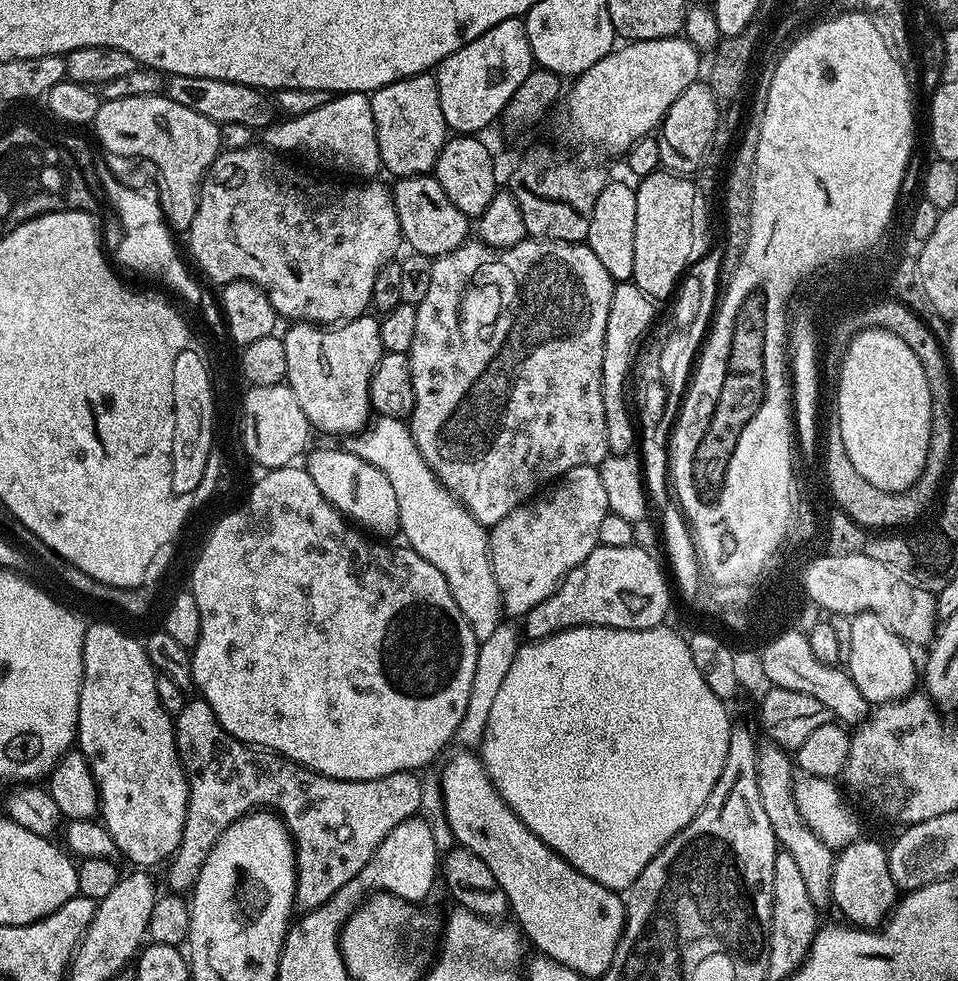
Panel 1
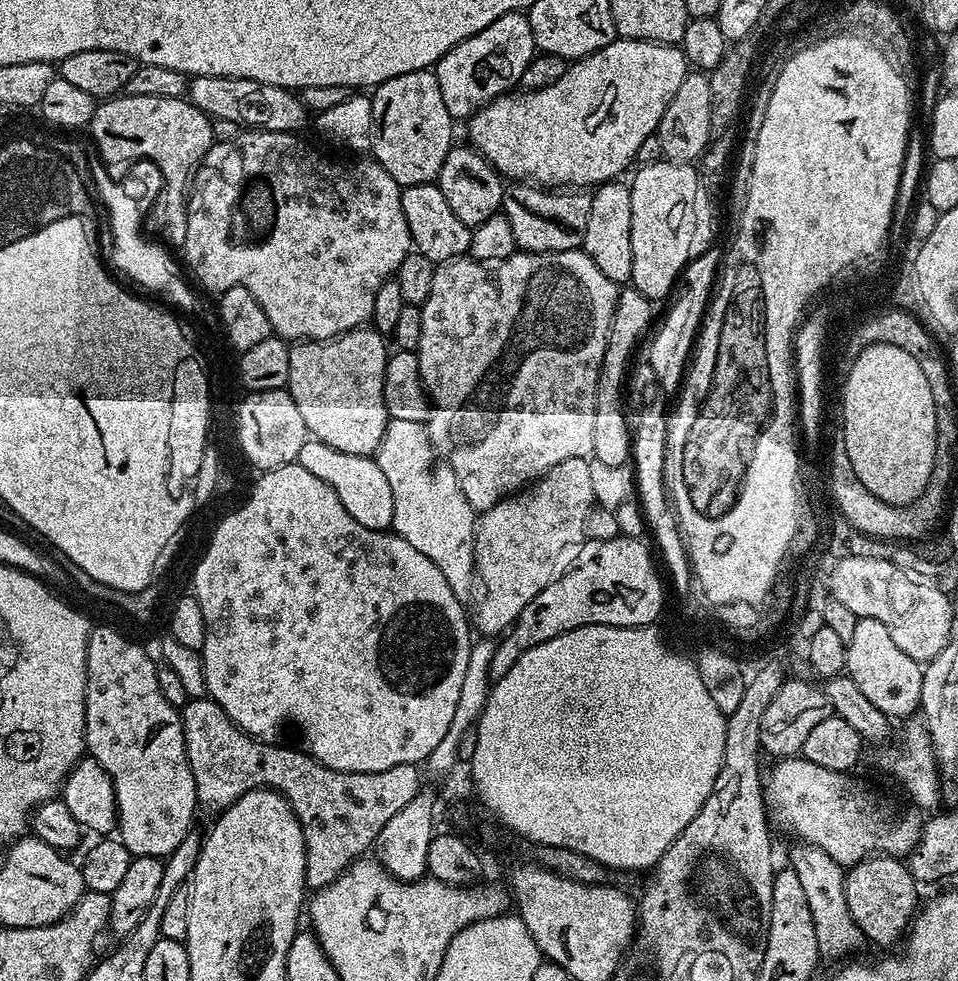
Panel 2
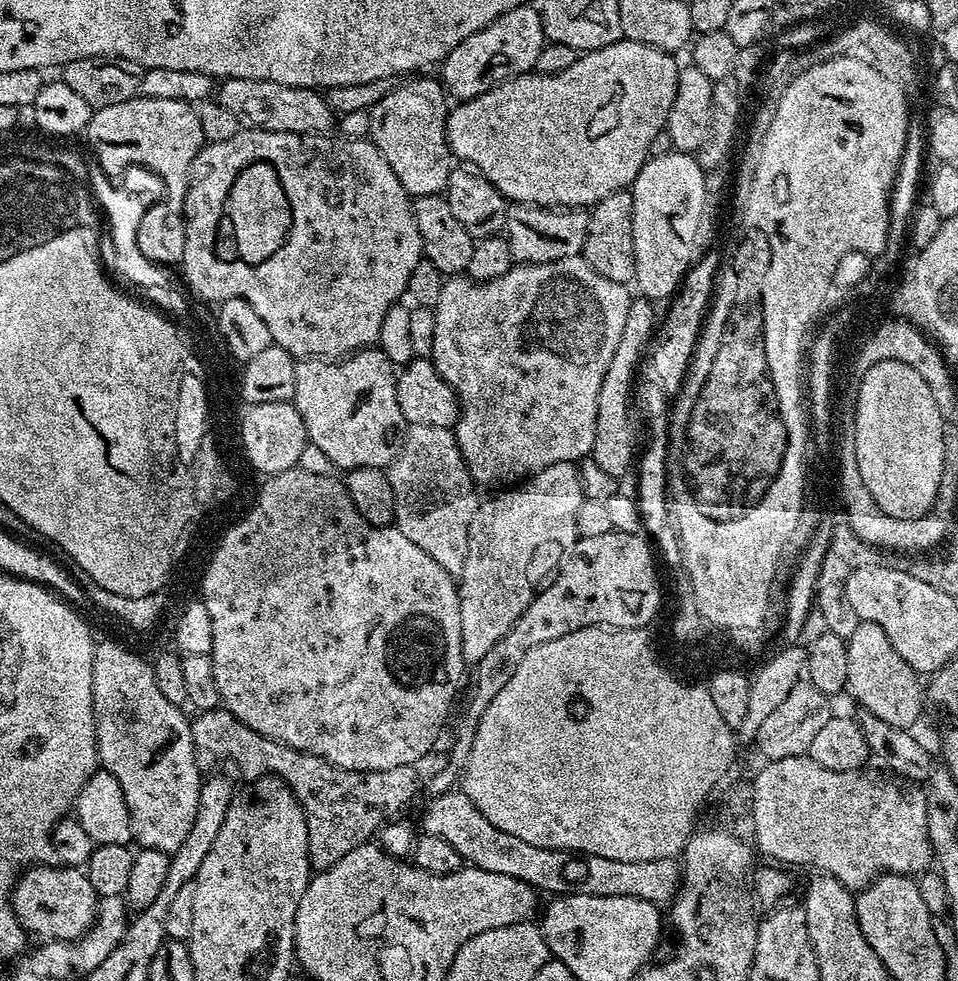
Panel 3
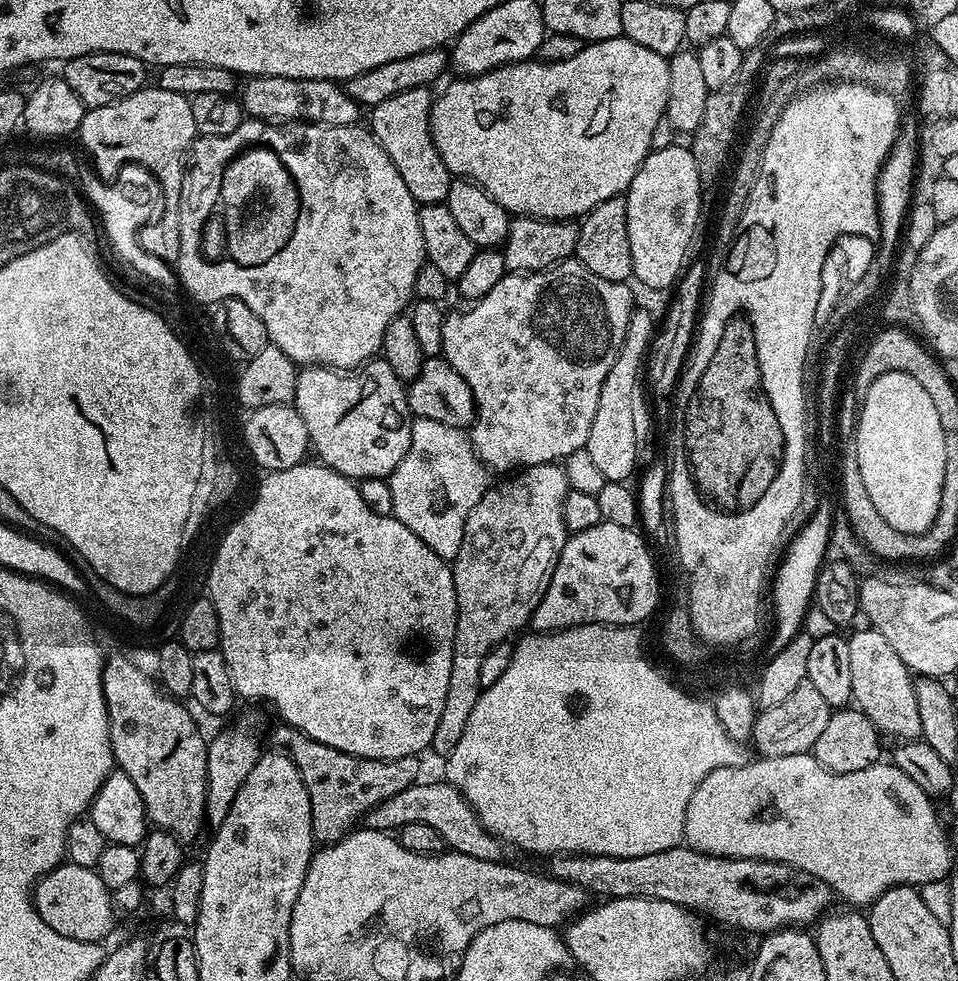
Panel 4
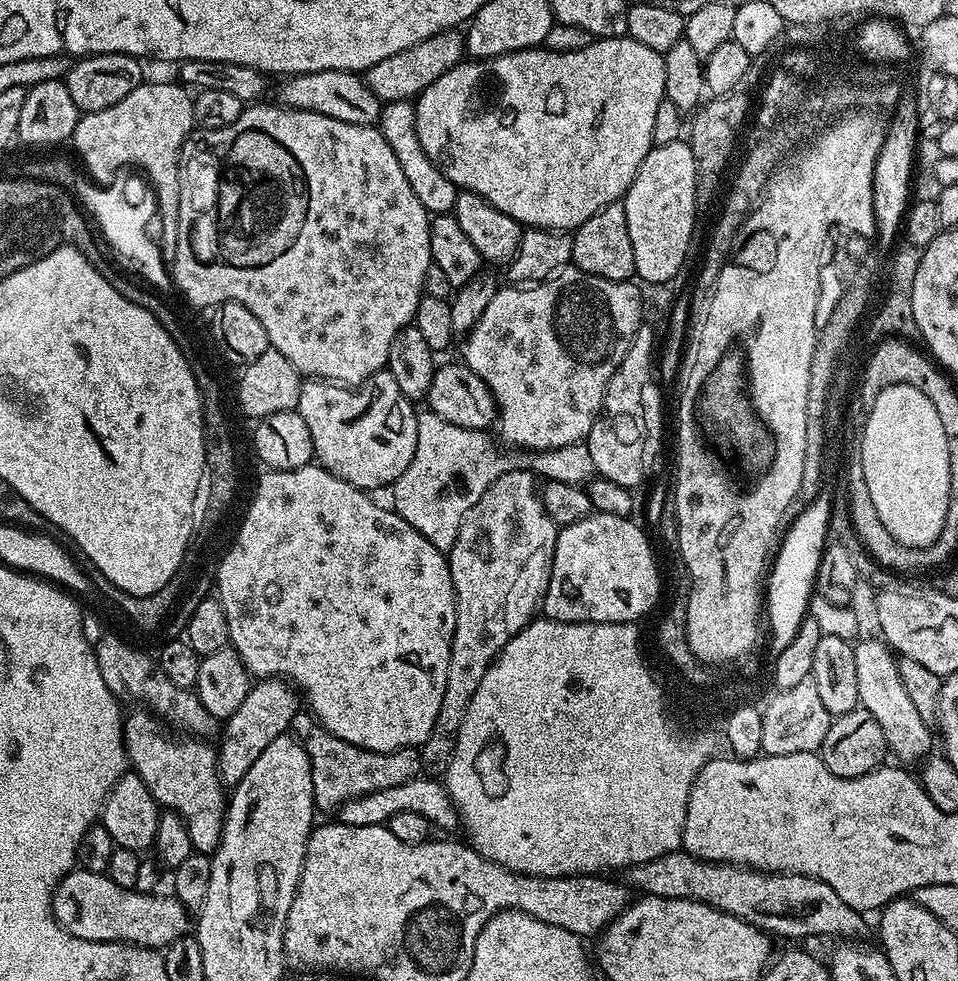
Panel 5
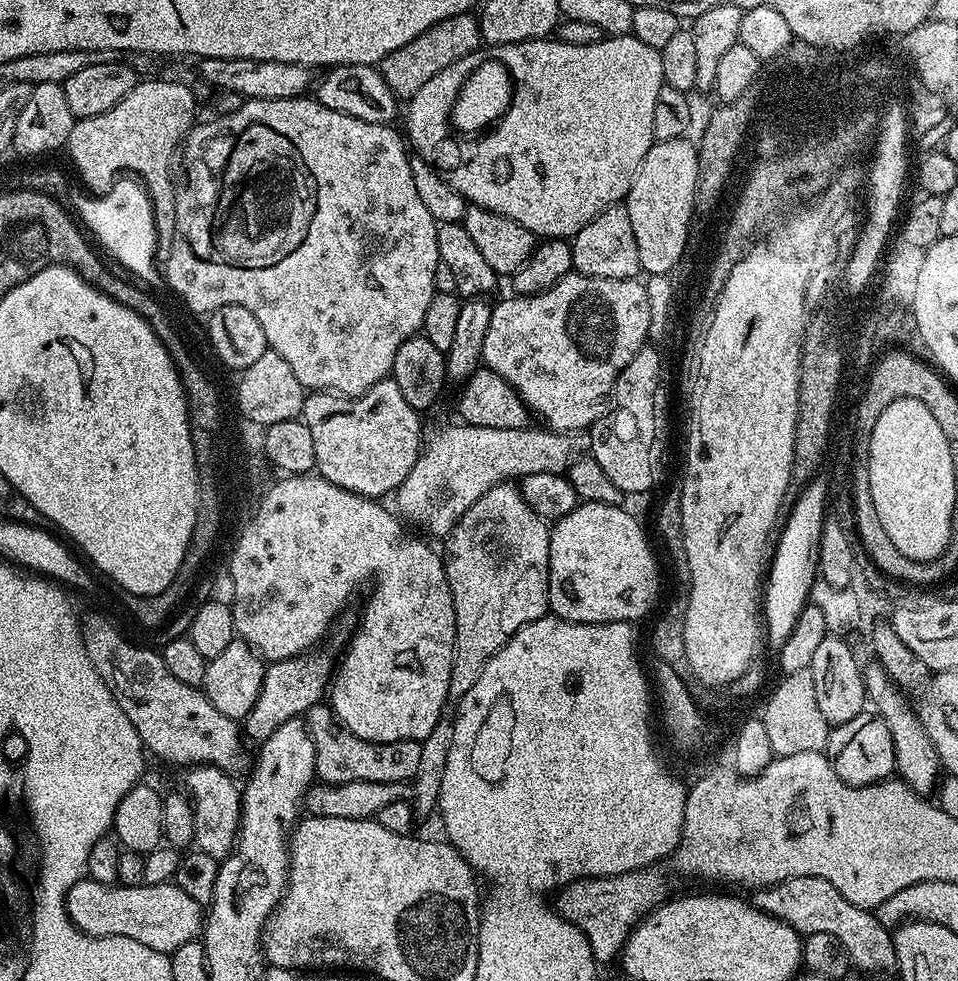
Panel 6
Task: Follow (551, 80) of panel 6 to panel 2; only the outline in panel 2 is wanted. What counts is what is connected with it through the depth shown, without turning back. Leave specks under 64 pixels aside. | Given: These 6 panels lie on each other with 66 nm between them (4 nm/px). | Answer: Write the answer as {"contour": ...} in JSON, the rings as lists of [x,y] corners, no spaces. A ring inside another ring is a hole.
{"contour":[[[617,38],[611,40],[602,50],[584,56],[581,60],[569,63],[564,69],[562,78],[558,78],[558,82],[541,88],[506,92],[504,95],[491,100],[487,108],[479,108],[467,121],[467,143],[475,148],[477,152],[483,154],[485,159],[492,164],[492,167],[500,173],[501,177],[512,182],[527,182],[537,186],[547,186],[552,190],[564,190],[569,186],[576,190],[584,190],[589,187],[587,184],[592,184],[591,186],[606,184],[609,180],[623,177],[623,172],[628,167],[630,167],[629,169],[633,167],[634,161],[639,154],[639,147],[642,146],[642,142],[646,141],[646,138],[649,138],[652,133],[659,129],[662,114],[666,114],[666,106],[670,106],[670,98],[674,98],[678,86],[682,86],[682,82],[688,77],[689,71],[688,60],[679,47],[670,44],[655,44],[645,40],[621,40]]]}

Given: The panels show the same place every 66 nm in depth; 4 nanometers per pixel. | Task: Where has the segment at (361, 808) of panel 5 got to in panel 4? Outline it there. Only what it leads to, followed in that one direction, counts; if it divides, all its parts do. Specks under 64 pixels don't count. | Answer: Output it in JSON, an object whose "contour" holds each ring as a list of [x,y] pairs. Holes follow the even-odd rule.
{"contour":[[[447,782],[424,783],[411,784],[406,790],[394,794],[394,798],[386,798],[386,802],[374,806],[366,813],[367,827],[373,828],[377,834],[388,834],[410,822],[426,822],[426,826],[438,830],[438,834],[451,851],[470,854],[472,860],[507,861],[509,845],[488,832],[486,826],[482,826],[478,814],[455,786]]]}

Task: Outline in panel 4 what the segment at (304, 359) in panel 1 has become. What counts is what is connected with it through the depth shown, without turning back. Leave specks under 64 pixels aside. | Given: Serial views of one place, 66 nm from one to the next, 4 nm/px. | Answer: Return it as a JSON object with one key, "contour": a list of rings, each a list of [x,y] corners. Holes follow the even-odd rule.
{"contour":[[[373,358],[367,364],[360,365],[355,370],[337,370],[335,368],[326,368],[323,366],[304,366],[296,374],[296,399],[294,401],[296,412],[302,418],[302,422],[308,431],[308,439],[314,452],[317,452],[319,463],[324,464],[327,468],[333,468],[338,474],[348,477],[353,482],[361,480],[383,480],[392,475],[392,471],[406,458],[406,450],[410,450],[410,434],[412,433],[412,421],[414,419],[412,412],[408,409],[408,394],[406,391],[405,381],[399,380],[390,370],[390,366],[383,358]]]}

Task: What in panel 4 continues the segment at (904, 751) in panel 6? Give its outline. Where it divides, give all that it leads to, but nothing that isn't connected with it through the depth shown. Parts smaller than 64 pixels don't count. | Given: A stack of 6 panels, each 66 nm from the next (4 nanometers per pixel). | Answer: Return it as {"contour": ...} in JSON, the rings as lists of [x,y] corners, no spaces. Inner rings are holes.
{"contour":[[[864,626],[861,632],[849,635],[847,641],[855,707],[864,712],[866,718],[874,722],[877,732],[885,737],[897,736],[895,739],[900,742],[917,739],[922,730],[922,718],[918,718],[918,698],[914,698],[914,676],[902,658],[898,658],[894,646],[890,646],[890,642],[871,626]]]}

